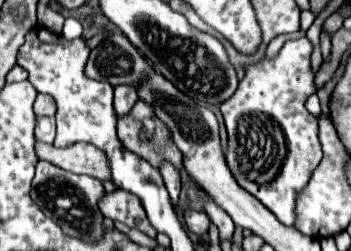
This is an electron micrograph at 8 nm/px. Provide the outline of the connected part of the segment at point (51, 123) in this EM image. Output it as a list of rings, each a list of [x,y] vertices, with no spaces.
[[[37,116],[35,120],[35,140],[51,144],[55,140],[55,118]]]

